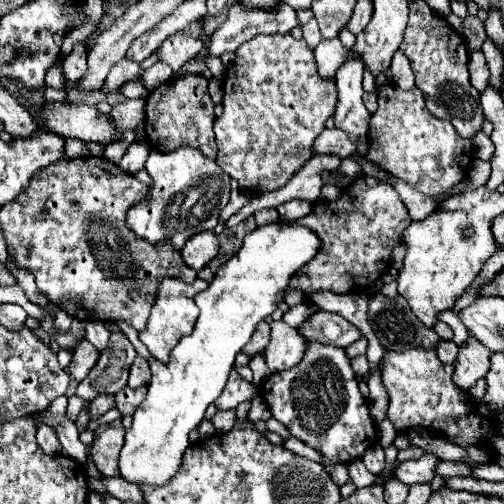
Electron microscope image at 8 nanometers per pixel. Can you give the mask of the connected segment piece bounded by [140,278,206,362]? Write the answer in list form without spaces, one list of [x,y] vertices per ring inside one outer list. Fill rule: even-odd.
[[[176,278],[162,280],[156,304],[152,306],[152,314],[150,314],[148,324],[146,324],[146,330],[140,332],[140,342],[160,362],[166,362],[172,348],[180,342],[180,338],[192,332],[192,328],[196,324],[196,318],[198,318],[198,306],[194,304],[194,296],[202,288],[206,288],[206,282],[202,282],[202,280],[196,280],[194,284],[184,284],[182,280],[176,280]]]

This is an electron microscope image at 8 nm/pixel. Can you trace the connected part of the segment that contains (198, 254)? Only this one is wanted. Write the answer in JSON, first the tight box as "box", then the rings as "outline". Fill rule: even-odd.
{"box":[180,230,220,270],"outline":[[[208,230],[208,232],[194,234],[184,244],[184,248],[180,252],[182,252],[182,258],[184,258],[186,266],[190,266],[194,270],[200,270],[218,254],[218,246],[220,244],[218,244],[216,234],[212,230]]]}

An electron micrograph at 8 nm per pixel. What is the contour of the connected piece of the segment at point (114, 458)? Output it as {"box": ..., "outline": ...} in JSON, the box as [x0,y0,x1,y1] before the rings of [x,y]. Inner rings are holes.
{"box":[90,426,126,478],"outline":[[[108,426],[96,434],[90,448],[90,456],[102,476],[110,478],[118,474],[118,456],[124,444],[124,434],[126,430],[122,426]]]}

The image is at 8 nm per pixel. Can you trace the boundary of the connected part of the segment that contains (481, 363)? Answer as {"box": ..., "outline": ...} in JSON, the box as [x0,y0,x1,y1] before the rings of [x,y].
{"box":[454,336,490,394],"outline":[[[474,336],[468,338],[464,346],[460,346],[460,354],[454,370],[454,384],[468,394],[468,390],[488,374],[490,370],[490,350],[484,344],[478,344]]]}

